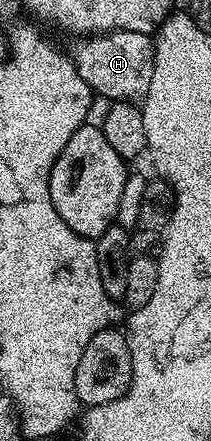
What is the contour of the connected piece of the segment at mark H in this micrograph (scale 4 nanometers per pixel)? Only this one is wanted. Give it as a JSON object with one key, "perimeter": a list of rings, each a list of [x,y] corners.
{"perimeter":[[[113,31],[87,35],[75,45],[73,60],[81,79],[91,88],[92,94],[107,97],[108,102],[142,102],[151,82],[155,46],[152,38],[141,31]]]}

